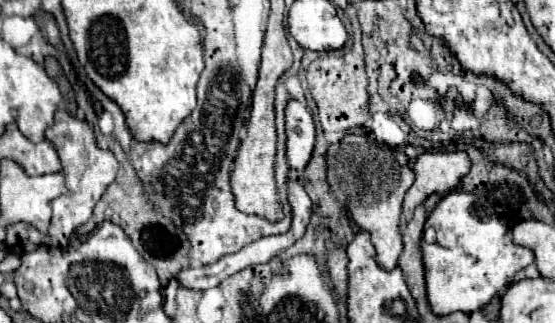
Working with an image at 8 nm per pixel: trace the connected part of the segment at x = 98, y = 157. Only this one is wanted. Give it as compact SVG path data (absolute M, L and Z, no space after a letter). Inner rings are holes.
M57 110L55 122L53 122L53 126L47 128L45 138L55 146L57 154L59 154L59 160L63 166L61 174L65 176L65 186L67 186L67 192L63 196L57 196L51 202L53 218L51 218L47 234L57 238L61 246L67 246L73 230L91 218L91 212L93 212L97 200L107 190L107 186L115 180L117 160L109 150L101 150L95 144L95 136L93 136L91 126L85 120L83 122L75 120L67 110ZM61 202L65 202L69 206L65 206Z

